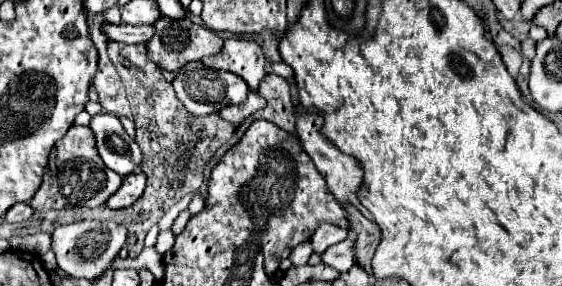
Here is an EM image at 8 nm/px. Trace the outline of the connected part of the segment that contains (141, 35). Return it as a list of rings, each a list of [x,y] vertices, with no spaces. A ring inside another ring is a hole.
[[[103,23],[101,33],[109,41],[123,41],[123,43],[147,43],[153,37],[153,27],[151,25],[111,25]]]

